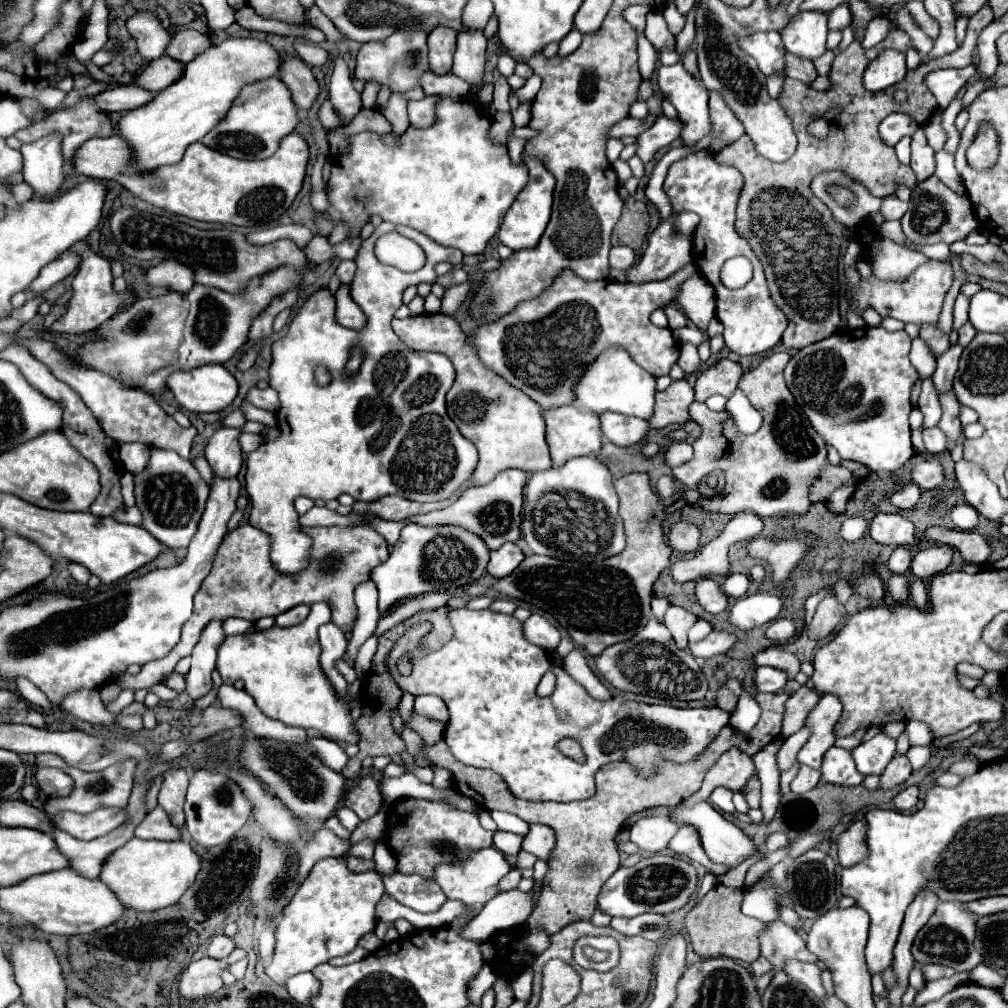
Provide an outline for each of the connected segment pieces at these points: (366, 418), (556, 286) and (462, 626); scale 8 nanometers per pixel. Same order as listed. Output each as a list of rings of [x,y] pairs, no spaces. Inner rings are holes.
[[[382,222],[382,224],[374,230],[374,234],[372,234],[370,238],[366,238],[364,244],[362,244],[362,248],[360,248],[360,252],[358,252],[358,256],[356,256],[358,270],[356,270],[354,282],[352,282],[352,286],[350,286],[350,296],[354,298],[354,302],[362,308],[362,312],[364,312],[364,316],[366,316],[364,328],[362,328],[360,332],[348,332],[348,328],[336,324],[336,320],[334,320],[334,296],[324,288],[324,290],[318,290],[316,294],[312,294],[312,296],[308,298],[308,302],[298,310],[296,318],[292,320],[288,334],[286,334],[282,340],[278,340],[278,342],[272,344],[270,386],[272,386],[272,388],[278,392],[278,396],[280,396],[280,410],[276,412],[280,436],[278,436],[276,440],[272,440],[272,442],[262,444],[258,450],[254,450],[254,452],[248,454],[248,462],[246,462],[246,492],[248,492],[248,496],[250,496],[250,506],[252,506],[252,508],[250,508],[250,524],[252,524],[254,528],[258,528],[258,530],[262,530],[262,532],[266,532],[266,534],[272,536],[270,556],[272,556],[272,564],[274,564],[274,568],[276,568],[278,572],[288,574],[288,576],[290,576],[290,574],[298,574],[298,572],[302,572],[302,570],[306,568],[306,564],[308,564],[308,560],[310,560],[312,540],[310,540],[310,536],[306,536],[306,534],[302,534],[302,532],[298,530],[298,512],[294,510],[294,500],[296,500],[298,496],[308,496],[308,498],[312,498],[312,500],[318,500],[318,498],[320,498],[320,500],[328,502],[328,500],[332,500],[332,498],[336,500],[340,494],[350,494],[354,500],[368,500],[368,502],[372,502],[372,500],[378,500],[378,498],[382,498],[382,496],[396,494],[396,496],[404,496],[406,500],[414,500],[414,502],[436,502],[436,500],[446,500],[446,498],[450,498],[466,480],[470,480],[470,476],[472,476],[476,464],[478,464],[478,452],[476,452],[474,444],[470,444],[470,440],[466,440],[466,438],[458,432],[456,424],[450,420],[450,416],[448,416],[448,412],[446,412],[446,392],[452,388],[452,382],[454,382],[454,376],[456,376],[452,362],[446,358],[444,368],[438,368],[438,354],[436,354],[434,360],[428,360],[428,356],[424,356],[422,352],[408,350],[406,344],[404,344],[404,342],[394,334],[394,330],[390,328],[390,320],[394,318],[394,312],[402,306],[402,294],[404,294],[404,290],[406,290],[408,286],[418,286],[420,282],[434,282],[434,280],[438,278],[436,272],[434,272],[434,266],[436,266],[436,264],[440,264],[440,262],[450,262],[450,264],[456,266],[456,264],[462,262],[462,256],[464,256],[464,254],[462,254],[458,248],[446,248],[446,246],[430,240],[428,236],[424,236],[424,234],[420,234],[420,232],[416,232],[416,230],[408,228],[408,226],[396,226],[396,224],[390,224],[390,222]],[[388,232],[398,232],[398,234],[402,234],[402,236],[406,236],[406,238],[416,238],[416,242],[418,242],[418,244],[422,246],[422,250],[426,252],[426,264],[424,264],[422,270],[402,272],[402,270],[398,270],[398,268],[394,268],[394,266],[382,264],[382,262],[376,258],[376,254],[374,254],[374,242],[376,242],[382,234],[388,234]],[[352,346],[362,346],[364,352],[366,352],[366,360],[362,362],[362,366],[360,366],[360,370],[358,370],[356,374],[346,376],[346,374],[344,374],[344,368],[346,368],[346,362],[348,362],[348,358],[350,358],[350,348],[352,348]],[[320,364],[326,366],[326,368],[332,372],[332,382],[330,382],[330,386],[326,386],[326,388],[318,386],[316,380],[314,380],[314,368],[320,366]]]
[[[694,264],[684,266],[676,274],[672,274],[666,280],[660,282],[646,282],[646,284],[618,284],[614,280],[598,280],[598,282],[586,282],[572,274],[570,270],[564,270],[562,276],[538,298],[518,304],[518,308],[504,318],[500,318],[494,324],[478,326],[470,336],[470,344],[478,350],[480,360],[496,370],[502,378],[506,378],[512,386],[526,392],[534,402],[538,402],[544,410],[546,408],[558,408],[566,404],[574,404],[574,384],[582,378],[582,372],[586,370],[586,364],[592,364],[606,348],[626,348],[630,352],[632,360],[644,366],[654,378],[666,376],[670,368],[676,364],[680,354],[680,344],[674,340],[672,330],[658,328],[650,322],[650,314],[656,308],[666,306],[664,300],[674,300],[678,296],[678,290],[686,278],[690,278],[696,272]]]
[[[450,610],[450,620],[454,628],[454,638],[446,642],[440,650],[424,650],[418,648],[416,638],[422,638],[428,634],[430,624],[424,624],[408,630],[388,652],[386,664],[392,680],[404,690],[414,696],[420,694],[436,694],[440,696],[448,710],[450,720],[444,730],[444,740],[454,754],[454,758],[466,766],[474,768],[490,768],[502,780],[508,784],[508,790],[522,798],[522,800],[534,800],[534,802],[572,802],[584,800],[595,794],[595,774],[600,766],[610,762],[630,762],[640,776],[654,776],[658,772],[662,762],[690,762],[698,760],[698,756],[704,754],[704,750],[714,742],[728,720],[730,712],[722,708],[672,708],[664,704],[644,704],[626,700],[622,696],[612,696],[610,700],[594,700],[588,696],[586,688],[578,684],[562,666],[552,664],[548,658],[548,652],[536,644],[530,644],[524,638],[522,622],[518,622],[514,616],[506,616],[492,610]],[[400,652],[410,654],[412,660],[412,674],[400,676],[396,670],[396,662],[402,656]],[[552,670],[558,678],[556,690],[548,698],[540,698],[536,694],[536,686],[540,678]],[[562,738],[574,738],[580,742],[586,762],[580,764],[574,762],[560,751],[556,750],[558,740]]]

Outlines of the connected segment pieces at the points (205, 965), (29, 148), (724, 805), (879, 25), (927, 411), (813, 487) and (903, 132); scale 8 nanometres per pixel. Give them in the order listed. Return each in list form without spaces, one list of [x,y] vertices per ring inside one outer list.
[[[212,958],[190,962],[190,966],[180,976],[178,994],[190,1002],[212,996],[222,987],[221,972],[220,962]]]
[[[46,136],[20,148],[24,156],[24,182],[34,190],[34,198],[52,198],[64,184],[64,158],[60,136]]]
[[[716,788],[714,792],[712,792],[712,796],[710,796],[710,802],[718,808],[718,810],[722,810],[722,812],[736,812],[736,808],[734,808],[734,802],[732,802],[732,790],[728,790],[728,788]]]
[[[877,17],[871,20],[866,28],[862,47],[869,49],[883,41],[889,34],[892,23],[885,17]]]
[[[932,376],[922,380],[922,392],[920,392],[920,398],[918,398],[918,408],[924,414],[924,426],[926,428],[938,424],[938,420],[942,416],[942,408],[938,404],[938,392],[934,392]]]
[[[826,464],[822,474],[810,484],[810,500],[812,502],[826,502],[830,498],[830,494],[844,484],[854,484],[852,472],[844,466]]]
[[[894,112],[888,118],[884,118],[884,122],[880,124],[880,138],[884,140],[884,144],[894,146],[900,138],[912,136],[916,132],[916,128],[918,128],[918,124],[910,116]]]

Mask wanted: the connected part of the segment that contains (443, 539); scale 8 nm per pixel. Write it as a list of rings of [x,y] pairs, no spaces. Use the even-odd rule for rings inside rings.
[[[406,524],[390,558],[370,572],[378,588],[378,608],[388,612],[404,598],[420,596],[432,590],[448,590],[476,582],[488,564],[490,550],[480,536],[458,526],[418,526]],[[430,568],[430,570],[428,570]]]

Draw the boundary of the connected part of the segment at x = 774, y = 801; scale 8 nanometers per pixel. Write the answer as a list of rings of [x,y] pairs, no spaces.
[[[776,738],[754,756],[756,774],[762,782],[760,810],[764,812],[764,822],[774,816],[778,802],[780,802],[780,772],[776,768],[776,754],[780,746],[782,746],[782,738]]]

